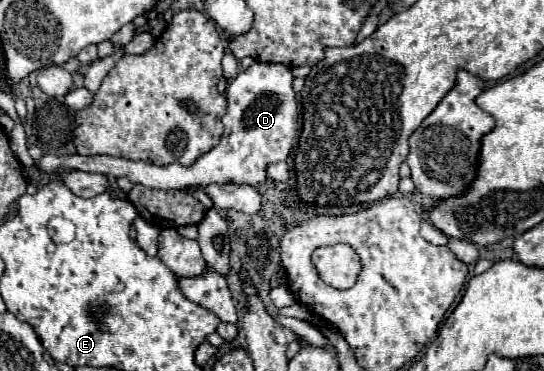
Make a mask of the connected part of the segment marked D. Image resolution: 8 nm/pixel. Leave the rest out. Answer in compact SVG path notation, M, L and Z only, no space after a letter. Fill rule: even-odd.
M257 61L247 71L241 71L225 91L227 113L221 119L225 131L221 135L219 145L213 147L209 153L201 155L193 165L171 163L159 167L153 163L119 159L119 157L83 157L83 155L69 155L69 157L45 155L37 165L47 173L57 171L59 167L67 167L67 169L103 173L113 177L127 177L131 183L139 183L147 189L163 189L163 191L169 189L185 191L189 187L205 187L211 183L219 183L219 185L235 183L235 185L259 187L269 179L267 167L283 159L289 159L301 135L301 123L299 123L301 111L291 83L293 83L293 75L291 75L291 67L287 65Z

